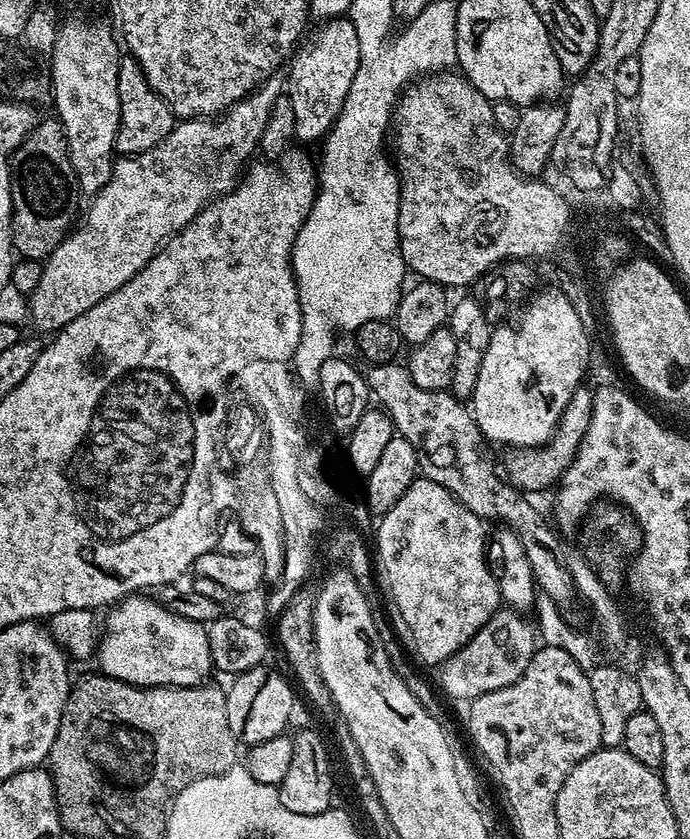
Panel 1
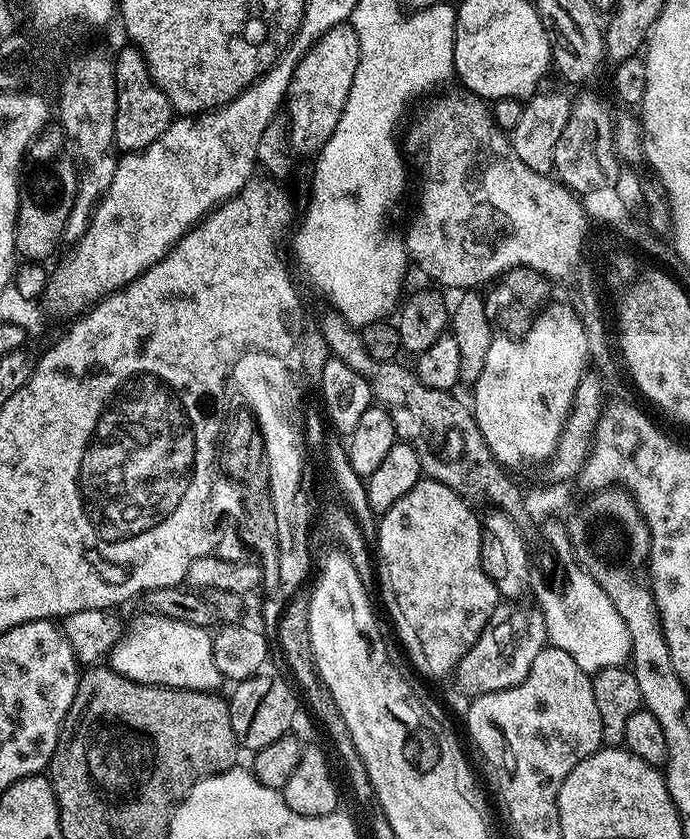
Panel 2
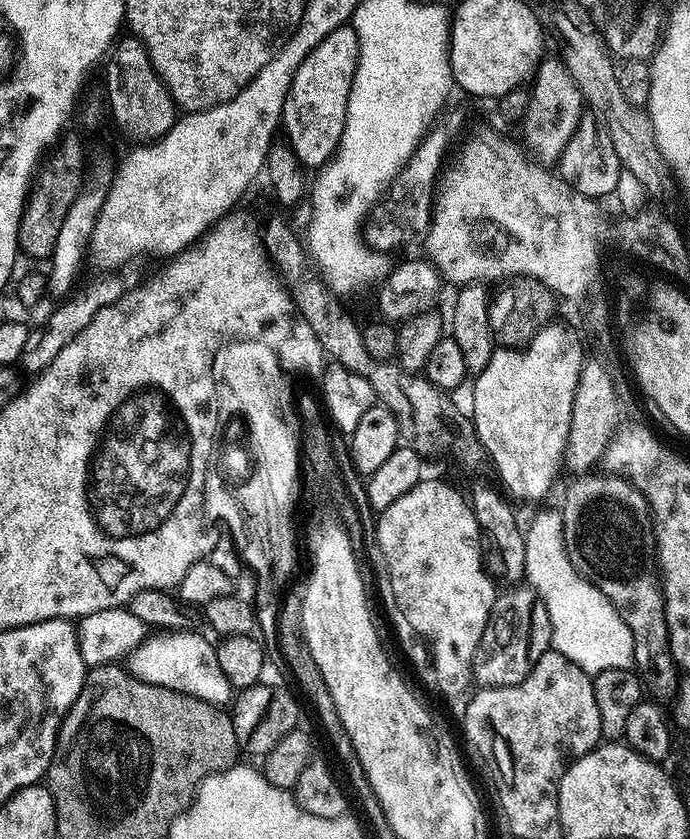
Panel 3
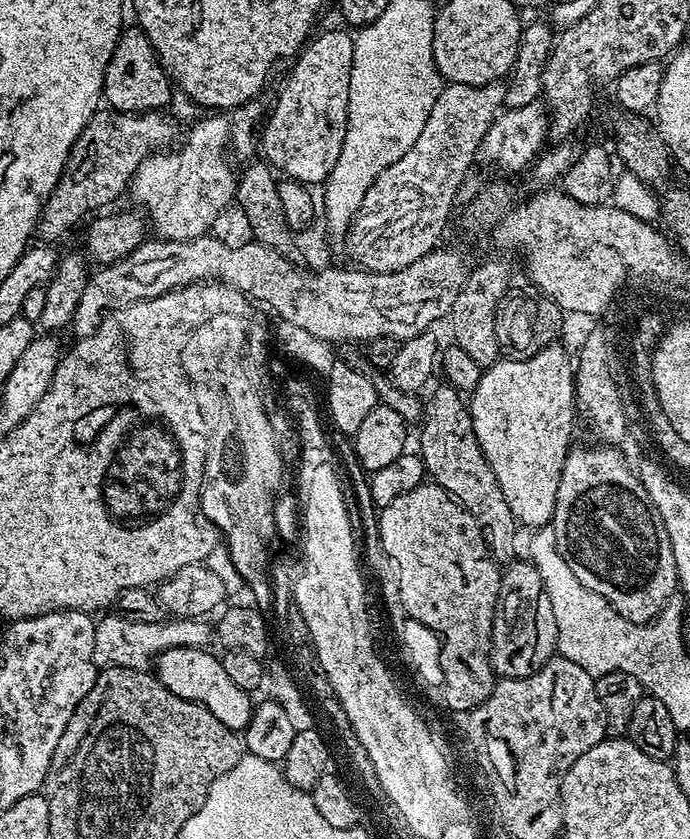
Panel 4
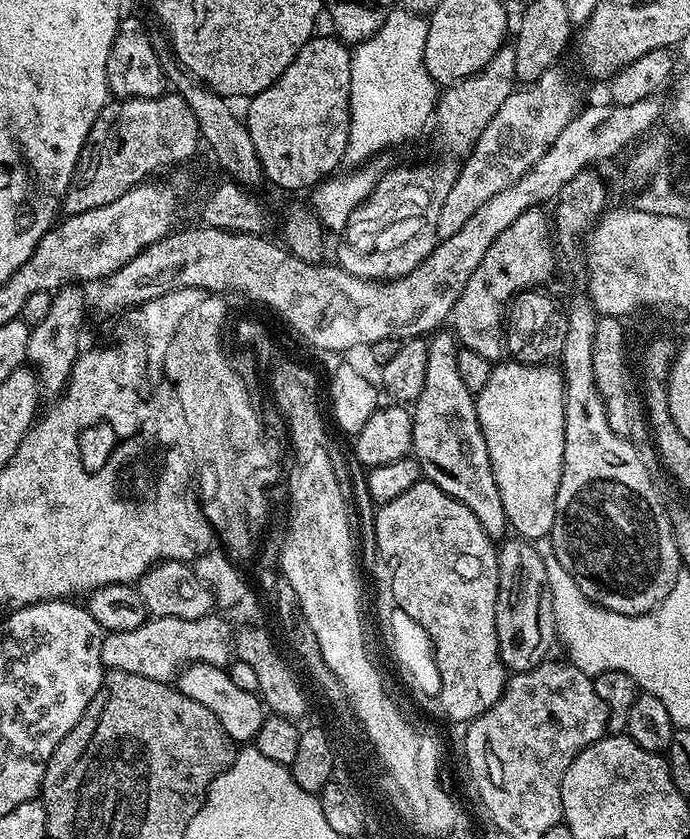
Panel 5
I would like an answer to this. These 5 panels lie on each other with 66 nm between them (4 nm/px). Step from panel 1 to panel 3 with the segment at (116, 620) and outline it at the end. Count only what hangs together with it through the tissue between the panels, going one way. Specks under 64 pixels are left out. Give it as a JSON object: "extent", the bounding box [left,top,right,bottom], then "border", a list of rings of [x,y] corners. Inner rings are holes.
{"extent":[130,631,234,706],"border":[[[188,631],[156,635],[162,636],[160,638],[151,635],[132,652],[130,657],[132,675],[138,677],[139,680],[145,680],[147,684],[181,692],[207,704],[228,706],[230,703],[231,705],[234,700],[234,689],[232,683],[226,678],[226,674],[222,674],[222,666],[218,666],[216,644],[208,641],[204,636],[199,636],[196,632]]]}

